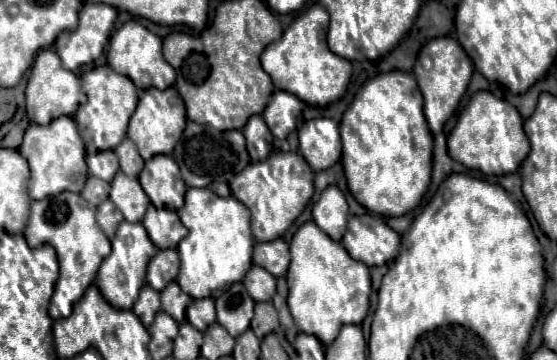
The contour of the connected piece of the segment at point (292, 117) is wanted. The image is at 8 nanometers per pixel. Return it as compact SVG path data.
M274 90L268 106L262 112L262 118L268 124L270 132L276 138L284 140L296 128L296 118L302 114L304 106L306 104L300 102L296 96L282 90Z

